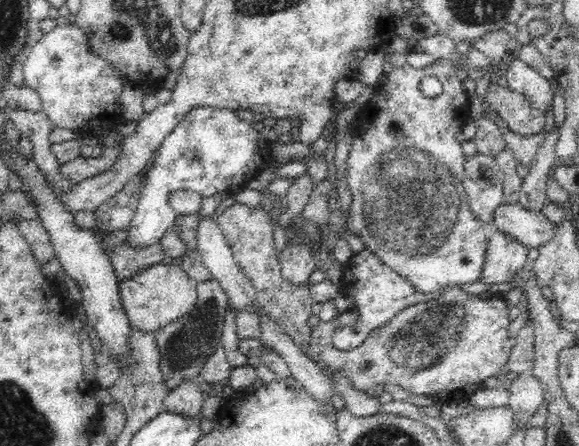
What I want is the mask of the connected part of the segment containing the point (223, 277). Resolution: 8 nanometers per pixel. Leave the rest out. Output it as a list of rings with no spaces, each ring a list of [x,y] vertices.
[[[215,217],[208,219],[200,218],[199,227],[195,230],[195,238],[197,239],[196,250],[200,254],[201,262],[205,262],[205,266],[207,266],[214,279],[224,290],[228,299],[228,308],[233,312],[237,312],[239,308],[255,304],[255,298],[257,298],[256,290],[253,287],[253,283],[251,283],[251,279],[243,274],[237,261],[235,261],[232,250],[223,236],[221,229],[219,229]]]

